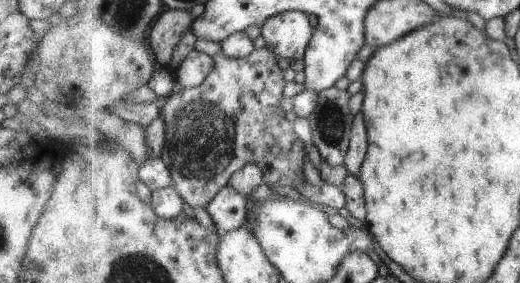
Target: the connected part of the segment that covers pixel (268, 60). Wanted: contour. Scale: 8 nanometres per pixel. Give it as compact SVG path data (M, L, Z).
M267 46L255 49L250 56L242 59L231 58L222 50L213 56L214 65L210 75L207 76L205 82L196 87L183 88L179 91L172 92L168 97L161 100L159 116L163 117L166 122L166 139L163 147L161 158L168 163L171 174L173 176L173 186L179 191L179 194L193 209L197 207L206 208L206 206L230 183L230 178L243 167L248 164L258 164L264 170L264 182L271 188L272 186L290 186L291 188L299 188L299 182L305 182L303 175L303 164L305 157L307 158L307 150L305 150L305 142L297 136L295 126L293 126L292 116L281 108L281 100L283 100L283 90L287 86L285 71L279 68L276 54Z

